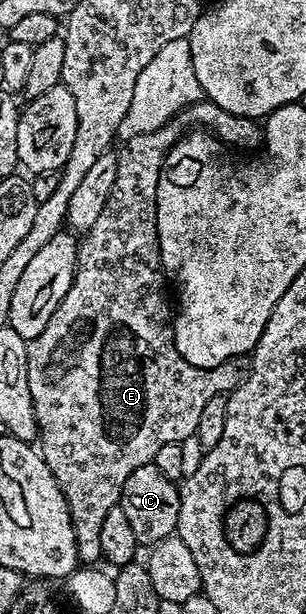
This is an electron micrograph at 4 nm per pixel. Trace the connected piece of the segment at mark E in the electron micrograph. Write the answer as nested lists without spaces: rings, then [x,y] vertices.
[[[205,98],[199,100],[196,104],[190,105],[183,112],[179,112],[175,119],[169,120],[164,126],[160,126],[160,130],[152,130],[152,134],[136,134],[136,138],[122,140],[120,144],[122,148],[117,149],[116,182],[112,182],[112,190],[108,194],[108,202],[104,202],[104,210],[100,210],[100,218],[96,218],[96,223],[81,237],[78,245],[78,268],[74,272],[72,286],[68,286],[68,294],[64,294],[60,306],[56,306],[56,314],[52,314],[52,318],[48,318],[48,326],[44,326],[41,334],[35,340],[29,341],[26,346],[28,390],[32,394],[32,406],[36,414],[40,441],[42,440],[40,451],[46,459],[48,470],[52,470],[64,498],[68,501],[68,510],[76,534],[78,559],[86,566],[97,565],[102,560],[100,526],[104,526],[104,517],[108,515],[108,510],[119,507],[124,482],[128,482],[128,474],[132,474],[132,470],[138,469],[139,466],[153,462],[156,454],[163,446],[181,444],[189,436],[195,435],[200,413],[203,412],[204,406],[216,395],[225,396],[237,390],[243,380],[246,379],[248,371],[246,356],[235,356],[233,360],[226,360],[215,368],[197,368],[188,362],[184,362],[184,358],[180,358],[180,350],[176,350],[172,311],[170,312],[170,304],[166,301],[168,280],[162,271],[160,242],[156,230],[156,190],[158,189],[160,170],[162,169],[162,163],[166,161],[166,155],[170,153],[172,145],[177,140],[182,139],[184,130],[191,126],[204,126],[205,131],[217,136],[223,144],[234,150],[246,150],[242,148],[261,149],[264,144],[264,128],[255,117],[241,116],[235,112],[229,112]]]

